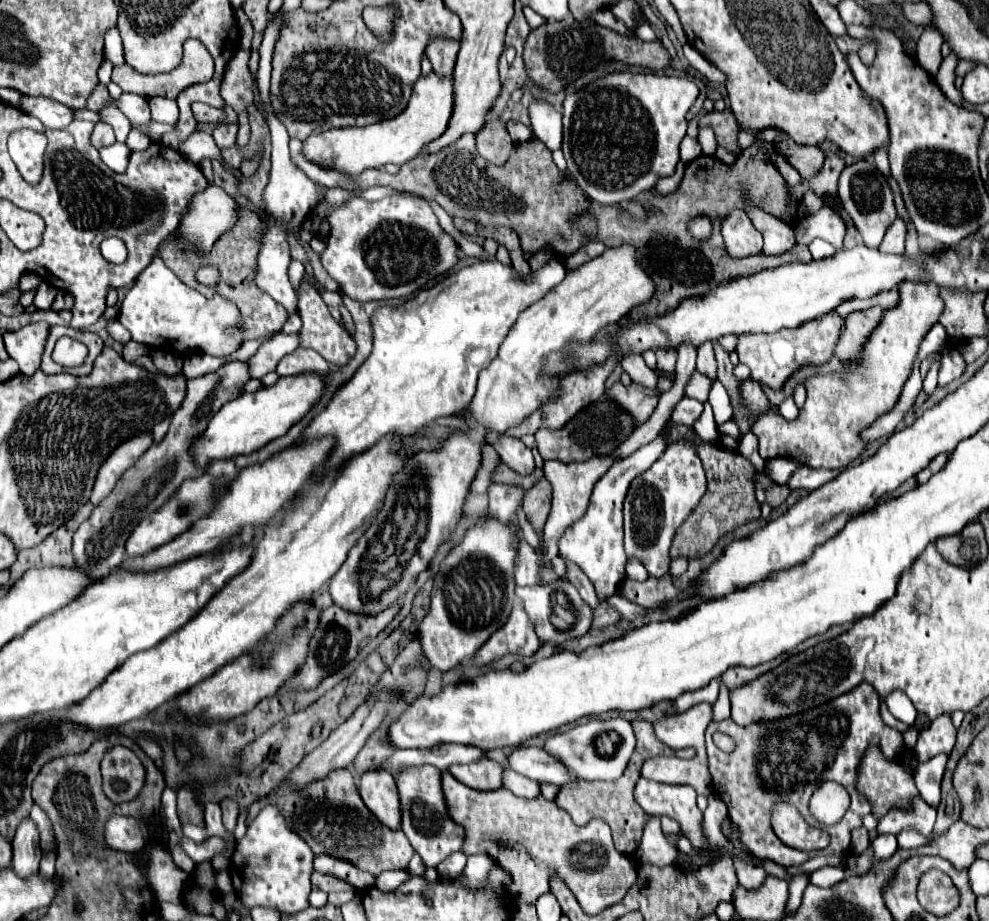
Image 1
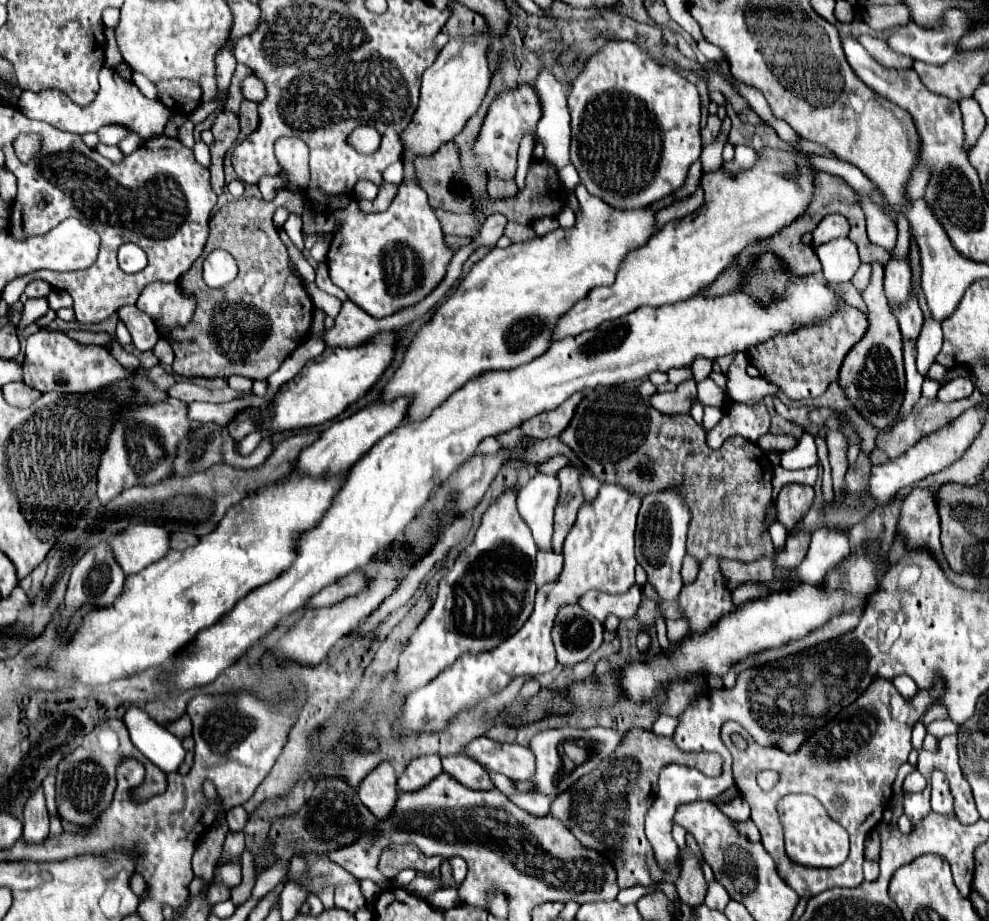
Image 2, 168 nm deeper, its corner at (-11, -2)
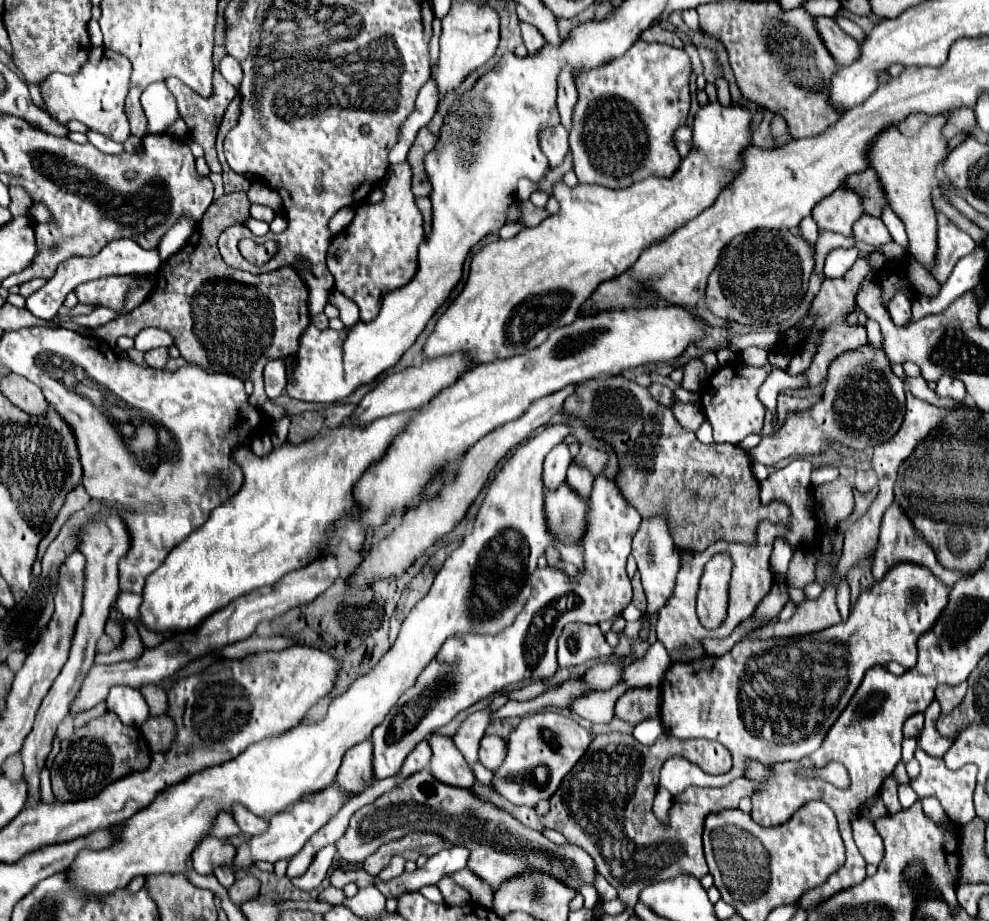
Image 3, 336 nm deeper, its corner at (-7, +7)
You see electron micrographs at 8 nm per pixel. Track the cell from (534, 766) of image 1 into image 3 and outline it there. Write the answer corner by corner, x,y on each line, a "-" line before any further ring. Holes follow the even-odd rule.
484,735
480,743
480,763
486,769
498,769
504,763
508,753
508,745
498,735

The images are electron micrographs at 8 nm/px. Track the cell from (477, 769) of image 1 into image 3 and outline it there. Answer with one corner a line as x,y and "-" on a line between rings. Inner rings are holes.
434,733
430,735
428,743
432,747
430,771
432,775
436,775
436,779
456,787
472,787
476,783
474,771
470,769
470,765
466,763
466,759
456,749
450,737
442,737

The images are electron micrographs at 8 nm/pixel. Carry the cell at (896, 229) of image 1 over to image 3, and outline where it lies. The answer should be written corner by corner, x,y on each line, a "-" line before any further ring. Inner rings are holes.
902,291
894,293
894,297
888,303
888,311
890,311
890,317
892,317
892,321
896,325
908,325
908,319
910,319
910,299

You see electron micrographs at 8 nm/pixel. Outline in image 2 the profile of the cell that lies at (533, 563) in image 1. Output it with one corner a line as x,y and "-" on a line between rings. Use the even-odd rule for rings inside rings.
538,552
538,560
536,560
536,584
544,586
548,582
554,582
560,572
562,572
562,562
564,558
560,554
554,552

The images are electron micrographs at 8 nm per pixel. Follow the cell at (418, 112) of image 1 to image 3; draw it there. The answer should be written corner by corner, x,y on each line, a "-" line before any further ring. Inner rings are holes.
454,3
450,13
442,19
440,35
440,57
436,67
432,67
432,79
438,89
438,103
446,99
448,93
460,89
464,79
492,59
498,47
498,13
490,7
476,7
474,3

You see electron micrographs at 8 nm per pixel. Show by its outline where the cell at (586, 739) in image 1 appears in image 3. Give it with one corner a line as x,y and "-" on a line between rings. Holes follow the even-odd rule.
534,713
522,717
520,725
508,737
508,759
496,769
496,777
492,779
496,791
500,791
508,801
514,805
528,805
534,807
540,799
550,799
558,789
564,775
578,763
578,759
586,753
588,745
592,743
592,733
578,725
574,719
560,715
560,713

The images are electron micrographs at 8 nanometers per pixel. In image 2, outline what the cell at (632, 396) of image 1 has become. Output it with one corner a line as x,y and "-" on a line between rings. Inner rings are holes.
688,380
666,394
654,394
650,404
664,414
690,414
692,400
696,400
696,382

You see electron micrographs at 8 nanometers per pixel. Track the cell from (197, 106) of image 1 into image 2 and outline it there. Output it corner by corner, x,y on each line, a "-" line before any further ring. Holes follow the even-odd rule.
187,120
184,125
180,128
178,139
186,147
192,148
194,145
194,131
195,124
191,120

